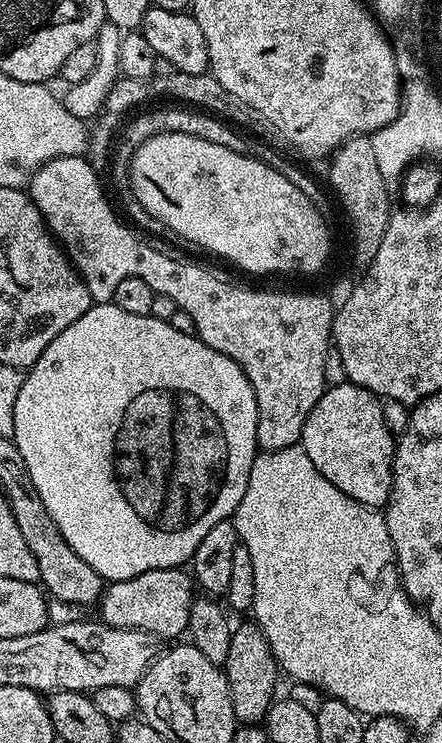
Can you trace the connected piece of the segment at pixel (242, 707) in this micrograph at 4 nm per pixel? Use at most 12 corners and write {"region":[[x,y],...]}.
{"region":[[237,627],[222,667],[237,725],[259,725],[278,696],[264,631]]}

